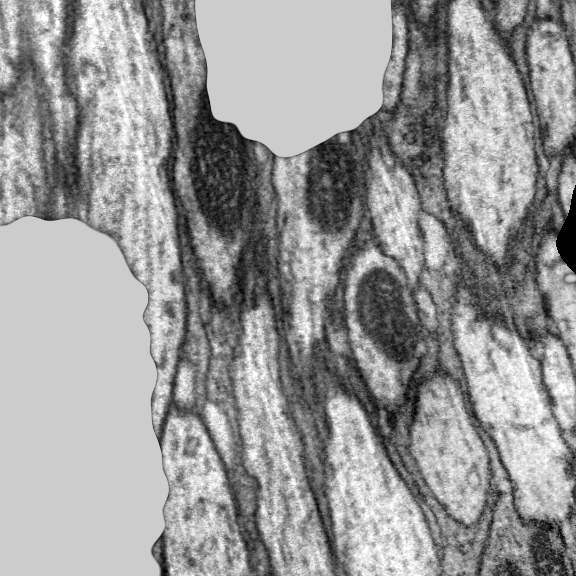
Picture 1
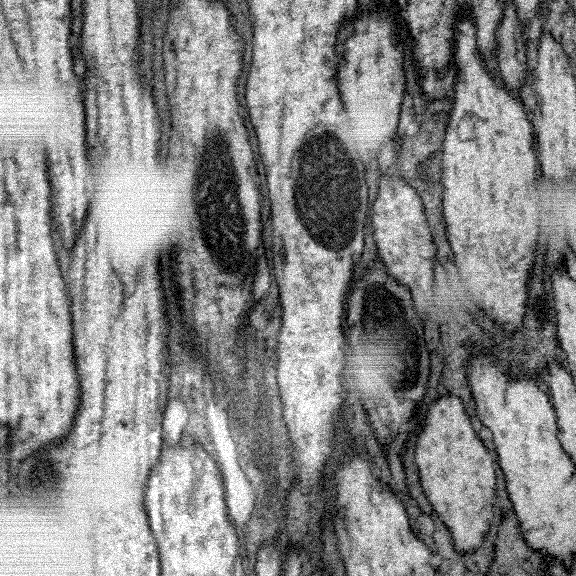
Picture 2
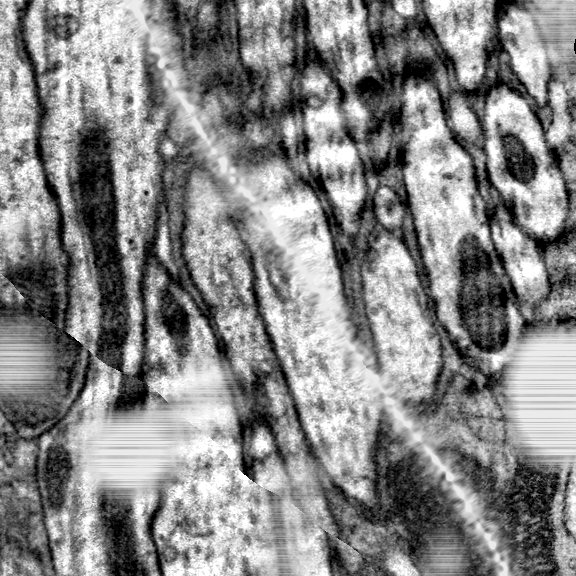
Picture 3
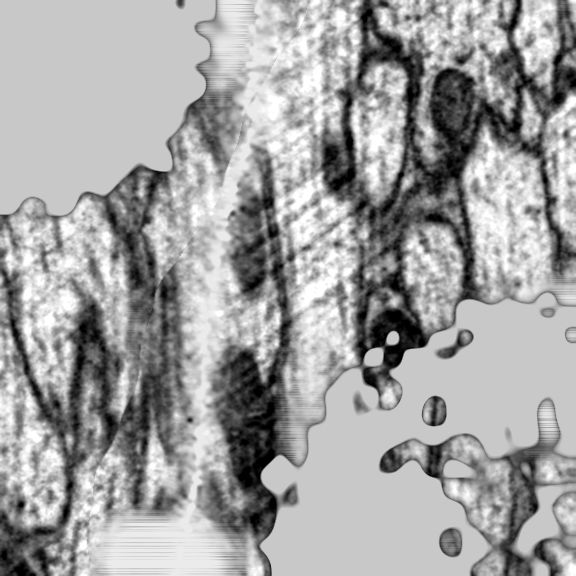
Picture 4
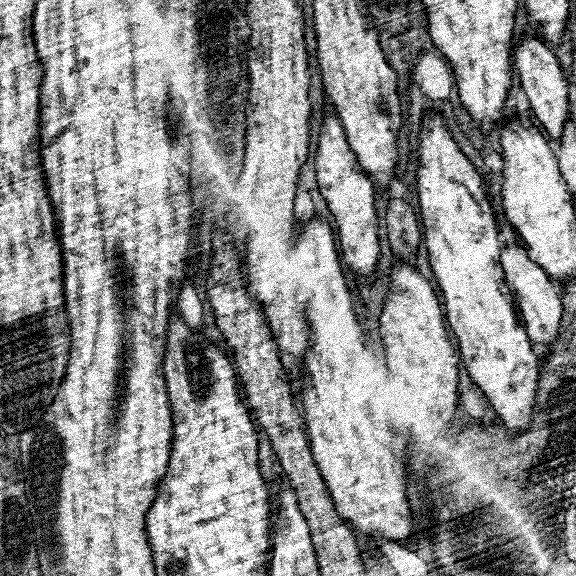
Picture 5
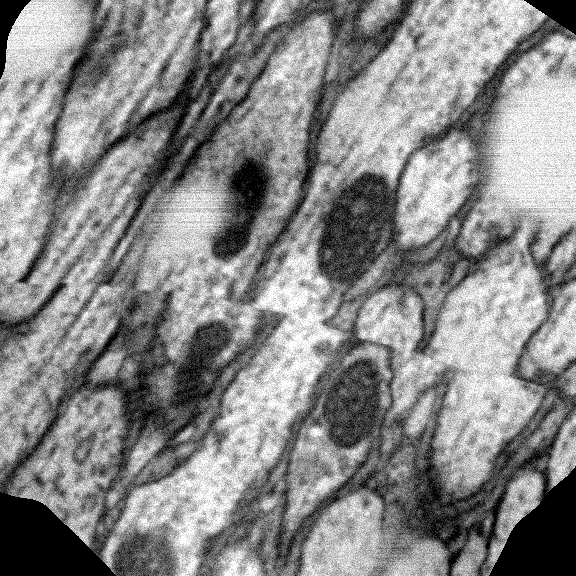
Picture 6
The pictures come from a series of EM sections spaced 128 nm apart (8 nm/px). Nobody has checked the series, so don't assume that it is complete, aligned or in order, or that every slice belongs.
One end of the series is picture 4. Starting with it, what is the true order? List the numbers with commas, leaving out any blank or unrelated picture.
4, 6, 2, 1, 5, 3

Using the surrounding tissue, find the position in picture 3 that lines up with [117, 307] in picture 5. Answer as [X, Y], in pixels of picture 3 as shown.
[102, 295]

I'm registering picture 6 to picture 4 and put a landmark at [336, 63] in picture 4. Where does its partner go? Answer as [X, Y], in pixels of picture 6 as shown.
[412, 142]

